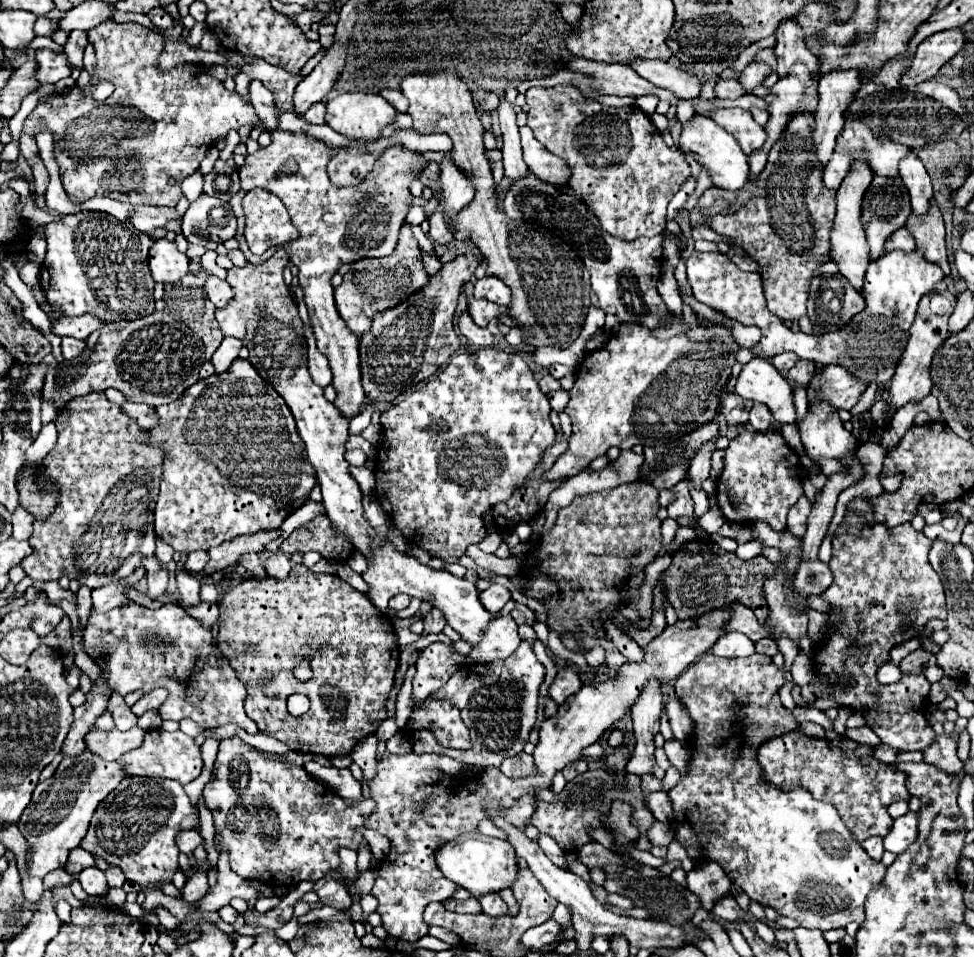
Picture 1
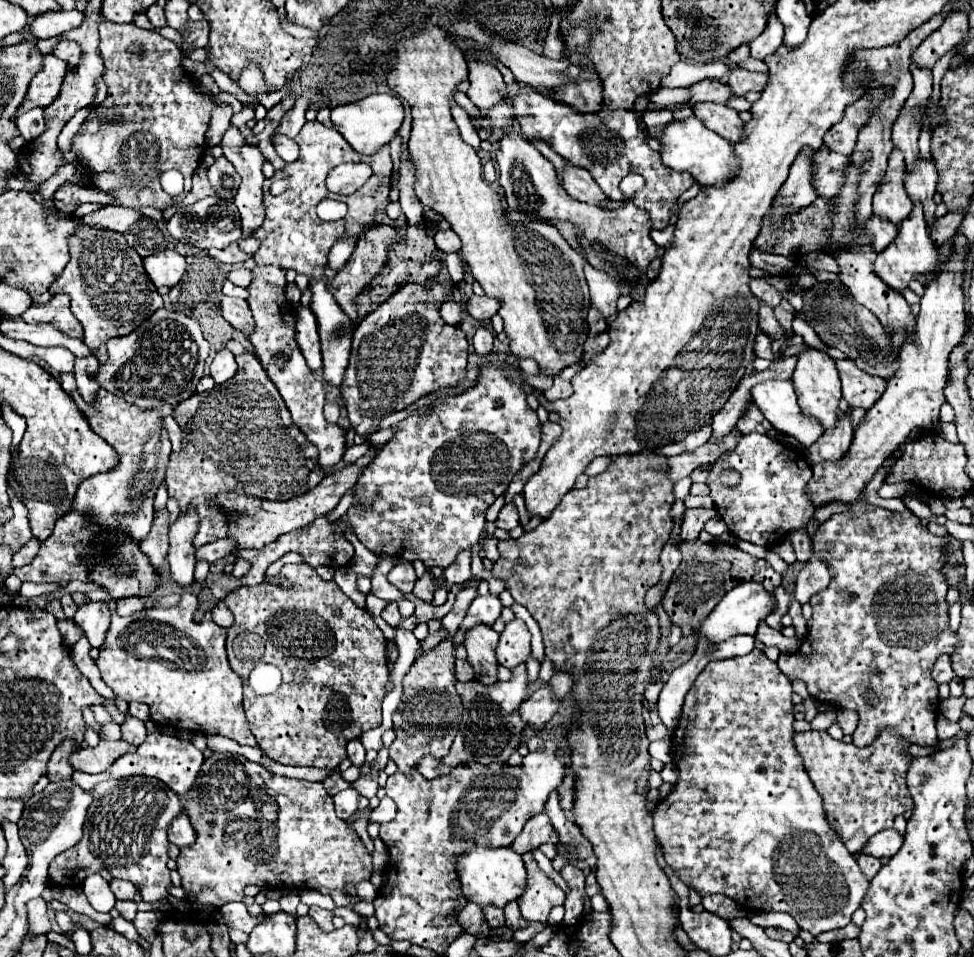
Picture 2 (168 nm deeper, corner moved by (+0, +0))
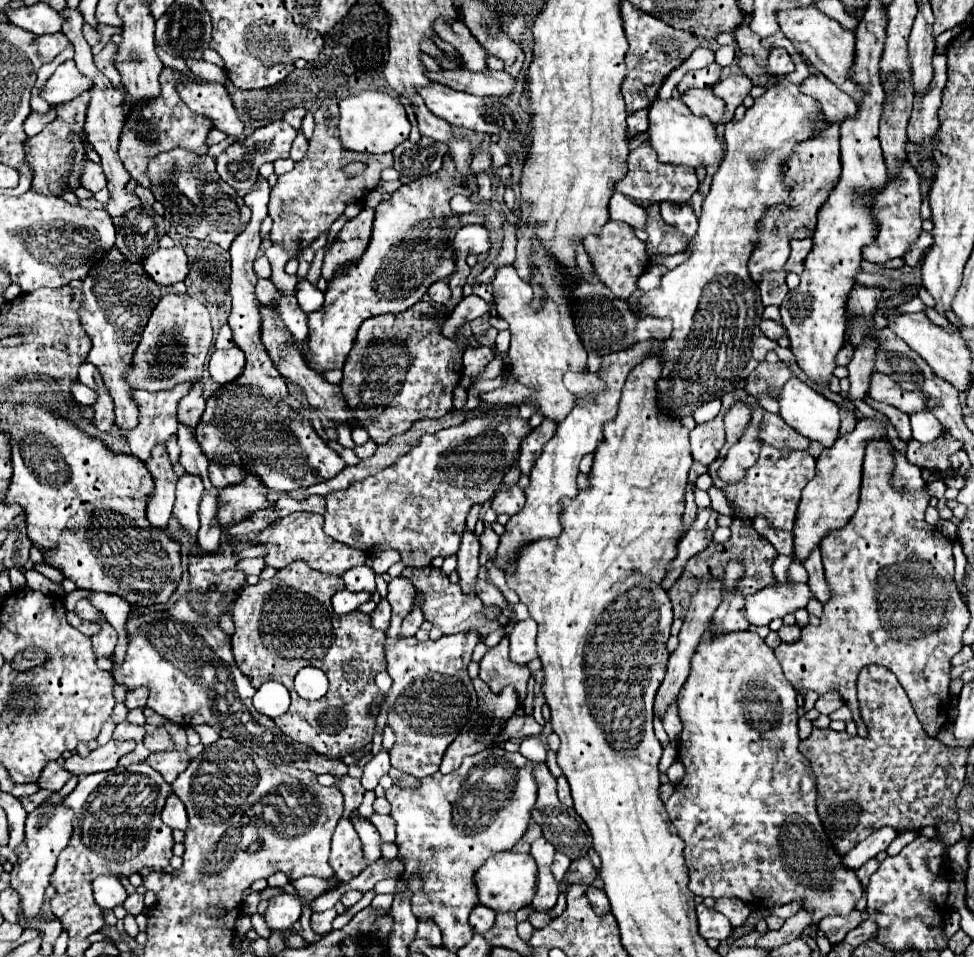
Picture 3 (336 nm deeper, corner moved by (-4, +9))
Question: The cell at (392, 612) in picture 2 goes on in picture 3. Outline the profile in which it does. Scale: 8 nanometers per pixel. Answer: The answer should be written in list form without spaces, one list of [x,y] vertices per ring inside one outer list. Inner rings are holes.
[[[386,598],[378,602],[376,610],[370,614],[370,620],[372,620],[374,630],[386,630],[386,626],[390,624],[390,604]]]

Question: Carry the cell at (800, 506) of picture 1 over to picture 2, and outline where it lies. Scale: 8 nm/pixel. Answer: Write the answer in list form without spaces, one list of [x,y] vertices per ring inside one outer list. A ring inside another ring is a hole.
[[[800,527],[800,529],[796,529],[794,533],[790,533],[788,537],[790,537],[792,547],[794,547],[794,551],[796,551],[796,559],[798,559],[800,563],[808,561],[808,559],[810,559],[810,551],[812,551],[812,541],[810,541],[810,537],[806,535],[806,529]]]

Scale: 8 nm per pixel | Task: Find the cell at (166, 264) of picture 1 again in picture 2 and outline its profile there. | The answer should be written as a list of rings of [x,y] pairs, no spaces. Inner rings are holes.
[[[164,249],[144,259],[144,269],[156,287],[174,287],[186,273],[186,259],[174,249]]]

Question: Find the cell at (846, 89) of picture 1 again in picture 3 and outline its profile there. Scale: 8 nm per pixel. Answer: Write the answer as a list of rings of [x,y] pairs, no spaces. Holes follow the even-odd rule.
[[[778,204],[770,210],[770,214],[760,224],[760,240],[756,244],[756,250],[752,252],[752,258],[748,262],[750,278],[758,284],[764,274],[782,270],[788,256],[790,256],[790,240],[776,236],[776,218],[784,214],[786,204]]]

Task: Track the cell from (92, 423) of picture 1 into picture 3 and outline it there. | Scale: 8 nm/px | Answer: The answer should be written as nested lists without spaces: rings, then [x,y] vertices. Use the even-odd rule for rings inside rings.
[[[182,382],[180,386],[174,386],[172,390],[162,390],[162,392],[148,392],[148,390],[134,390],[134,400],[140,408],[140,424],[138,428],[130,432],[122,432],[122,436],[128,440],[132,454],[140,458],[142,462],[150,458],[150,450],[156,444],[166,442],[172,434],[178,430],[178,402],[192,390],[194,382]]]

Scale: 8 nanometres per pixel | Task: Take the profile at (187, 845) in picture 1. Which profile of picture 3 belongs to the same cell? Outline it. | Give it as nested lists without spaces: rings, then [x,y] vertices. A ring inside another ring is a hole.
[[[170,794],[166,798],[164,810],[162,810],[162,822],[170,828],[178,828],[178,830],[186,830],[188,828],[188,814],[184,810],[184,804],[180,802],[180,798],[176,798],[174,794]]]

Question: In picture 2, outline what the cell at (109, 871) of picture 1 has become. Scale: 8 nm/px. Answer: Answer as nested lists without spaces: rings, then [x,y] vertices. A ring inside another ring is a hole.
[[[112,879],[110,887],[112,887],[112,891],[114,891],[114,895],[118,899],[134,899],[134,895],[136,895],[136,887],[132,883],[128,883],[128,881]]]

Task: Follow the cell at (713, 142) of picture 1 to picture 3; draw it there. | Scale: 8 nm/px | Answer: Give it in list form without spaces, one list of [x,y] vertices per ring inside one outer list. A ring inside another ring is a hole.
[[[656,100],[648,108],[648,142],[654,148],[658,162],[684,166],[718,166],[722,162],[722,144],[716,138],[714,124],[708,118],[694,116],[680,100]]]

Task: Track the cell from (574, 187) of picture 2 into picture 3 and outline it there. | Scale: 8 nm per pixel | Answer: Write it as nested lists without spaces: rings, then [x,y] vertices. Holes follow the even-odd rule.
[[[614,192],[610,198],[610,220],[622,220],[636,230],[644,230],[646,210],[624,194]]]

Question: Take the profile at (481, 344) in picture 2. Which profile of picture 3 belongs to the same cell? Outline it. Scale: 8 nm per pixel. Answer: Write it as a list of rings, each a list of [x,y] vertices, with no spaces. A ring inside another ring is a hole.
[[[472,348],[472,352],[464,352],[464,366],[462,372],[470,378],[476,378],[484,372],[484,368],[492,362],[494,350],[492,348]]]

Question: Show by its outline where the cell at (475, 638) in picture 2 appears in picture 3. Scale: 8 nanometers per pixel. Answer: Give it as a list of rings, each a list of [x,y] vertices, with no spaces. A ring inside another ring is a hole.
[[[504,636],[500,644],[488,650],[486,656],[480,660],[480,678],[490,686],[494,694],[500,694],[506,686],[514,686],[522,704],[526,698],[530,670],[528,666],[518,666],[508,658],[508,636]]]

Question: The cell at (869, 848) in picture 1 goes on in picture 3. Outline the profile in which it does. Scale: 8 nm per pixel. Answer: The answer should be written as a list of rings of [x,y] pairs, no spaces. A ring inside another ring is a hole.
[[[870,860],[870,862],[866,862],[858,872],[856,872],[856,876],[858,876],[858,880],[860,880],[860,884],[862,884],[862,888],[866,888],[868,886],[868,880],[870,880],[870,876],[874,874],[878,870],[878,860]]]

